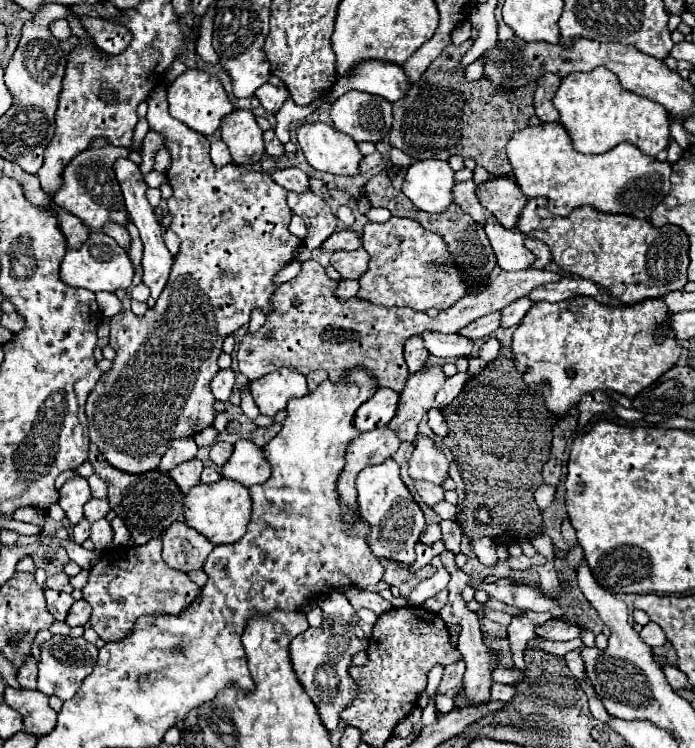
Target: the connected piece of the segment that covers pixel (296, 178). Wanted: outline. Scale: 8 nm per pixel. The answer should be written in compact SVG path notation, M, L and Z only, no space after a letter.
M282 168L282 170L274 170L272 178L276 184L280 184L286 190L292 192L304 192L310 188L310 180L308 176L300 170L300 168Z

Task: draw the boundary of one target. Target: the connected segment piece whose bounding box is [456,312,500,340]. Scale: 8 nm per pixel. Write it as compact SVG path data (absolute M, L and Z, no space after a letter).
M492 312L488 316L478 318L476 322L464 326L464 330L458 330L456 334L478 340L478 338L488 338L490 334L494 334L498 330L498 326L500 326L500 312Z

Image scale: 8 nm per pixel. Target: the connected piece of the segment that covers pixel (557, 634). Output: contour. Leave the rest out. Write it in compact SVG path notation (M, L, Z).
M548 620L542 626L536 626L536 634L546 640L574 640L580 636L580 628L560 620Z

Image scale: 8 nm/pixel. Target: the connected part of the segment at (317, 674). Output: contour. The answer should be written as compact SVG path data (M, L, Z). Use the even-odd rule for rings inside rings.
M324 594L318 606L322 608L322 616L326 616L322 626L308 628L300 636L296 636L290 644L290 658L302 688L316 704L324 726L332 732L338 728L340 712L344 710L344 706L348 706L352 698L356 698L356 684L348 676L348 664L352 660L352 654L366 652L368 640L358 640L354 636L352 616L356 612L342 594Z

